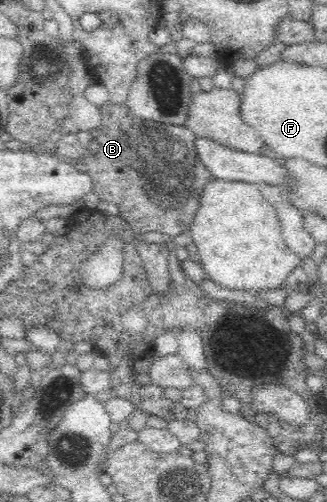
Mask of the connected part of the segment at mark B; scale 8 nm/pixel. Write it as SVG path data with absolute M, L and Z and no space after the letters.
M108 102L107 104L99 107L100 115L102 118L101 125L97 129L90 131L91 139L86 150L86 155L83 158L83 164L87 169L91 181L91 190L97 194L99 201L106 201L107 203L113 203L119 208L120 218L129 223L132 231L136 237L142 236L149 232L158 232L165 236L175 237L181 235L183 232L189 232L191 223L194 221L195 215L199 210L200 199L203 193L203 189L209 181L213 178L210 171L196 159L195 139L196 136L185 126L167 126L164 124L155 123L149 120L139 120L131 117L126 105L118 105Z

